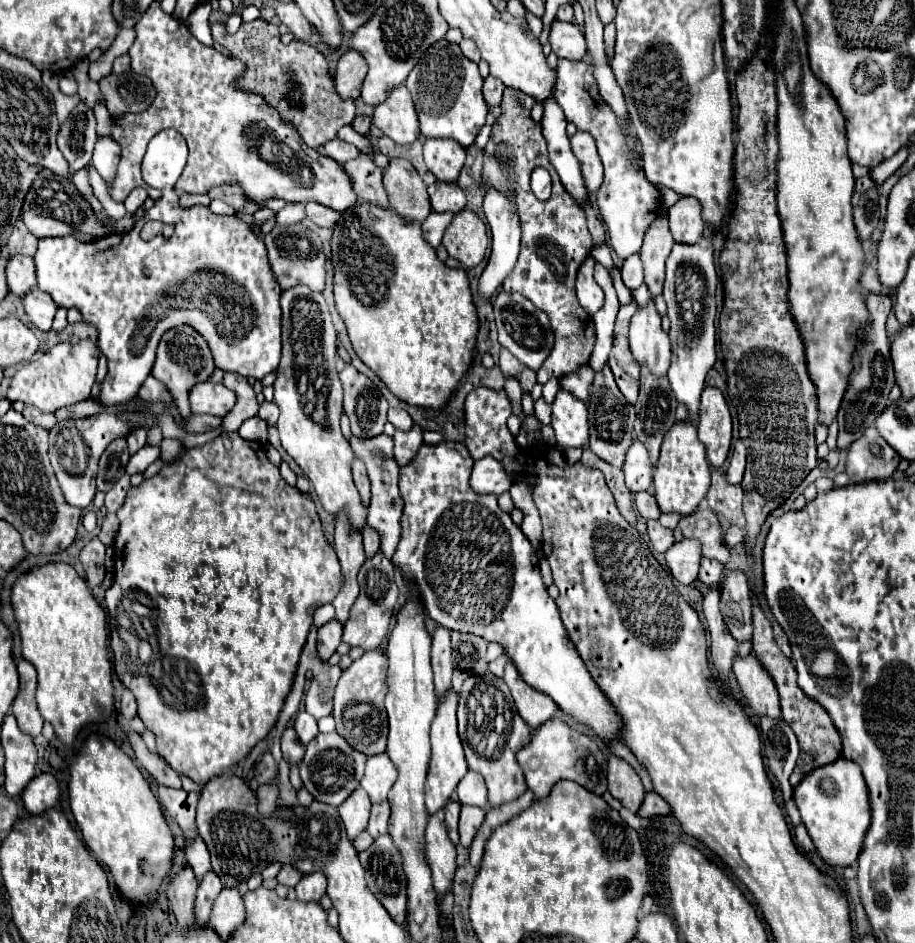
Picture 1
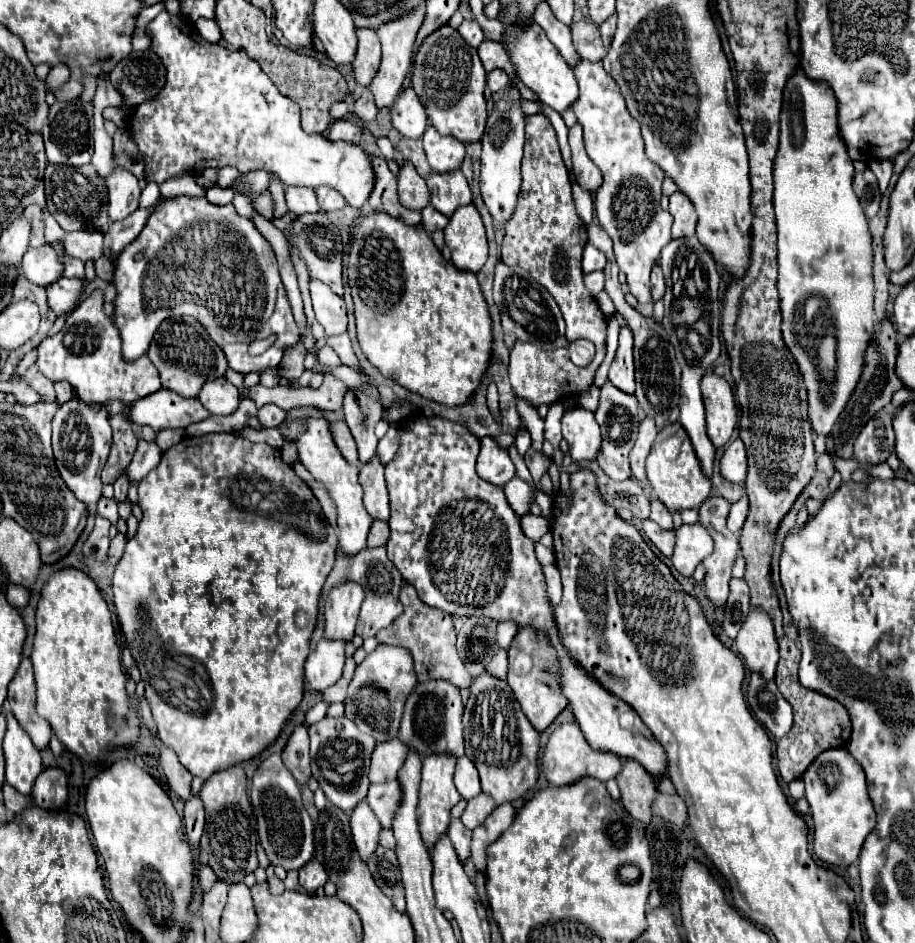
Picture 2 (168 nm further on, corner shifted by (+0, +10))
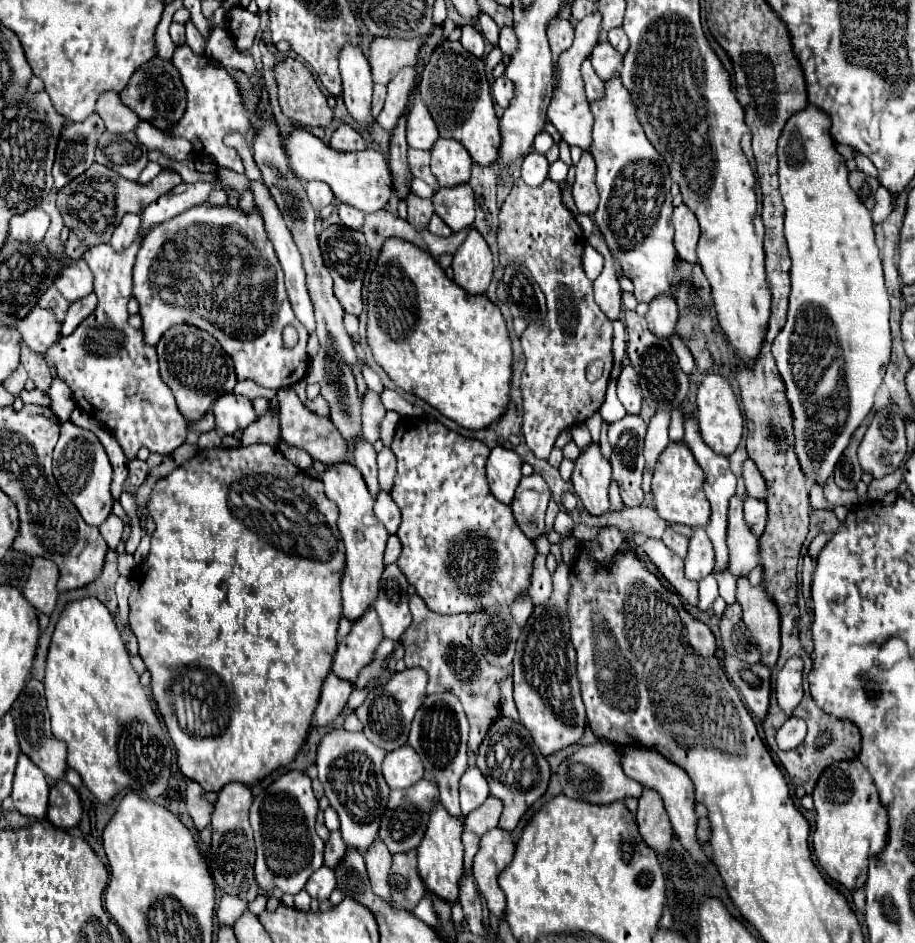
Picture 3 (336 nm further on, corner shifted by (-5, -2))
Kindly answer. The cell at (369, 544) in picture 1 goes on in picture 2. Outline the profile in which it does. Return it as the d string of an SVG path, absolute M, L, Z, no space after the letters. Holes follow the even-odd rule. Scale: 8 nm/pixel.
M374 521L372 529L370 529L370 535L368 535L368 547L382 547L382 545L386 545L388 537L390 537L388 523Z

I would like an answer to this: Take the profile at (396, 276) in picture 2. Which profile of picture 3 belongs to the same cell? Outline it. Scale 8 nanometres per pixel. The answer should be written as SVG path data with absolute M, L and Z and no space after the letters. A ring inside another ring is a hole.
M389 237L383 243L379 257L377 257L377 263L375 263L375 271L367 271L363 285L365 285L365 297L367 297L365 301L367 301L367 317L369 317L369 321L367 321L367 343L371 347L375 361L381 365L381 369L389 375L389 379L397 387L401 387L405 393L411 393L411 395L423 399L425 403L429 403L431 407L441 411L447 419L451 419L451 421L455 421L455 423L459 423L461 427L467 427L467 429L483 429L489 423L493 423L501 417L501 413L505 411L507 401L509 401L513 353L511 353L511 341L509 341L509 335L507 335L505 319L503 319L497 305L493 305L485 295L471 295L471 293L465 293L465 289L459 289L459 285L455 285L455 281L451 281L445 275L445 271L439 267L439 263L427 251L423 251L421 247L417 247L409 241L397 239L397 237Z

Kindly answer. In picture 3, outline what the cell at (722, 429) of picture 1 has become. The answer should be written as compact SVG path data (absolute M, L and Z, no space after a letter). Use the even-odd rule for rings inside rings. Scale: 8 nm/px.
M707 375L703 379L703 383L699 385L697 419L699 419L699 429L701 429L703 441L715 453L729 457L737 449L737 445L741 441L741 435L743 435L743 415L741 415L741 409L739 409L739 403L735 399L735 393L733 393L731 385L721 375Z

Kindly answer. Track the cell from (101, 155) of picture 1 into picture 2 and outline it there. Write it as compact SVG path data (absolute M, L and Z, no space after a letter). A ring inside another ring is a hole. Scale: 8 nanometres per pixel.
M114 167L114 173L106 177L106 187L108 187L108 215L112 221L122 221L126 219L126 215L138 209L140 185L130 171Z

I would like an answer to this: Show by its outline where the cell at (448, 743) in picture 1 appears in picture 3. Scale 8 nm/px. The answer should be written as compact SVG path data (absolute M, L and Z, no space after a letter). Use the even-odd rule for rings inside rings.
M435 801L431 805L429 811L429 823L423 835L423 841L417 849L417 857L419 857L419 875L423 877L423 881L429 885L429 889L433 889L433 893L437 893L439 897L447 899L447 901L457 901L457 883L459 877L463 875L463 845L461 845L461 833L463 833L463 821L455 815L451 815L441 801Z

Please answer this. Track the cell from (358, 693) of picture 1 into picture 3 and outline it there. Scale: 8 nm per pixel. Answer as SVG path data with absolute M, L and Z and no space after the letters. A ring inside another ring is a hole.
M411 667L411 669L397 671L387 683L373 687L369 691L367 699L363 701L363 705L355 711L355 715L363 723L365 737L373 745L377 745L385 751L395 751L395 749L403 747L407 743L413 715L419 709L419 703L423 703L423 699L427 695L425 685L427 685L427 673L423 673L423 669L419 669L419 667Z

